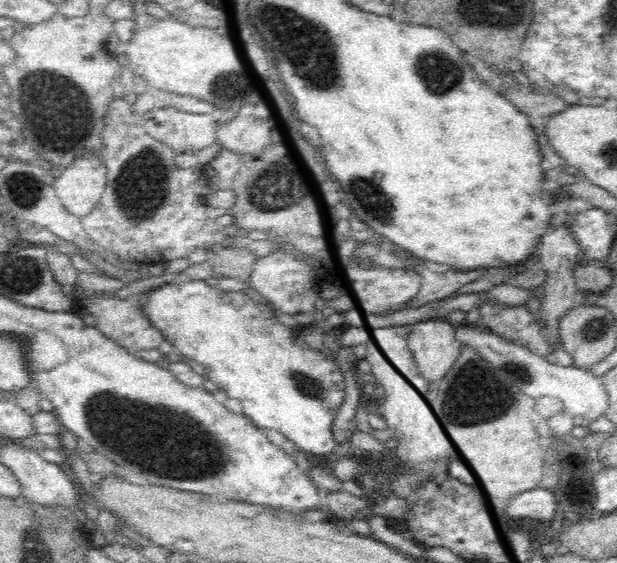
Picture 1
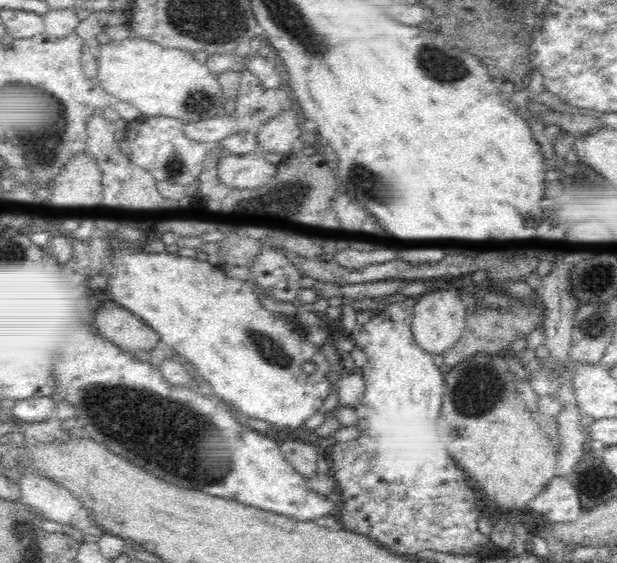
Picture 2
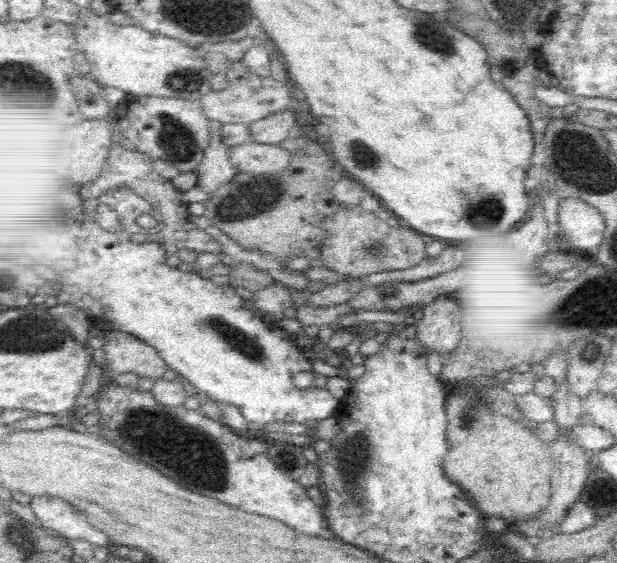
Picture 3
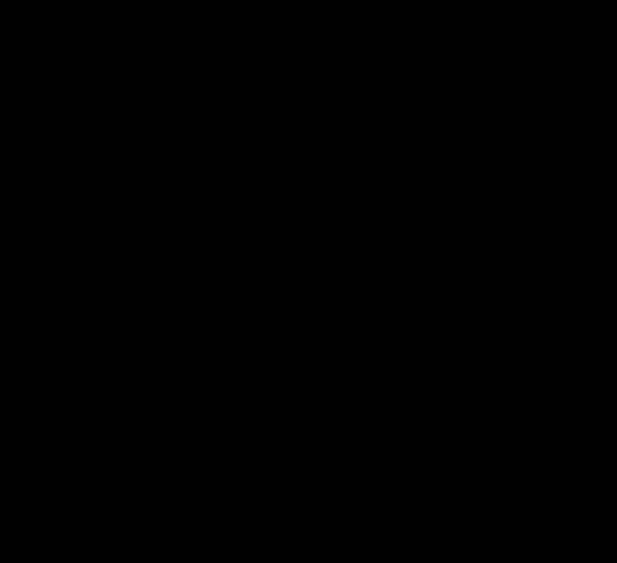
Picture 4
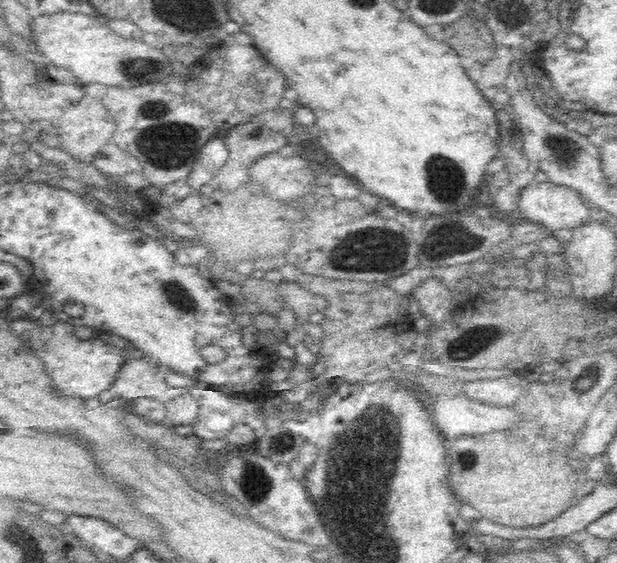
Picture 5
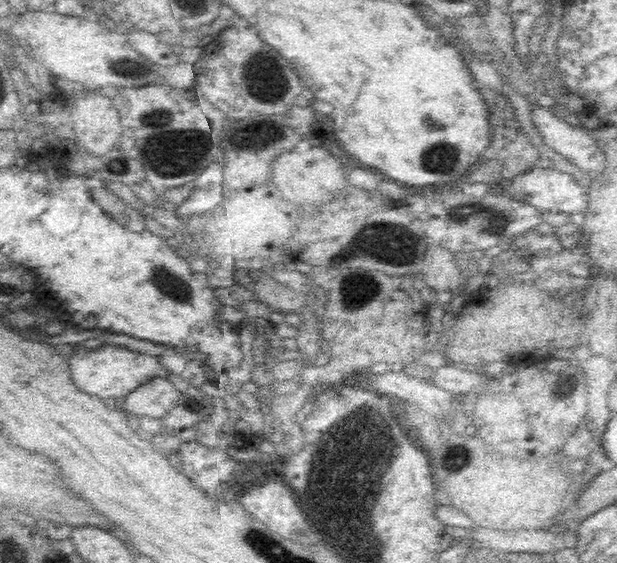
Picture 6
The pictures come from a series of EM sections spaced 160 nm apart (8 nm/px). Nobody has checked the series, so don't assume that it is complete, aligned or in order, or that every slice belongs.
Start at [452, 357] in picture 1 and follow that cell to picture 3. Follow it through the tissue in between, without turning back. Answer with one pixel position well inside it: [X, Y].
[440, 330]

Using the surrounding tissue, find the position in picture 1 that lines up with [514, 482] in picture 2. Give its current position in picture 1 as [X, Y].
[502, 496]

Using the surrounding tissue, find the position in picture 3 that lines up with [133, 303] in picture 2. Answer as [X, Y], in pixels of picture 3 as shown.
[133, 320]

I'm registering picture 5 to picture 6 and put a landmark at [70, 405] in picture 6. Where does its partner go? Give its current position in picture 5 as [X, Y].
[59, 399]

